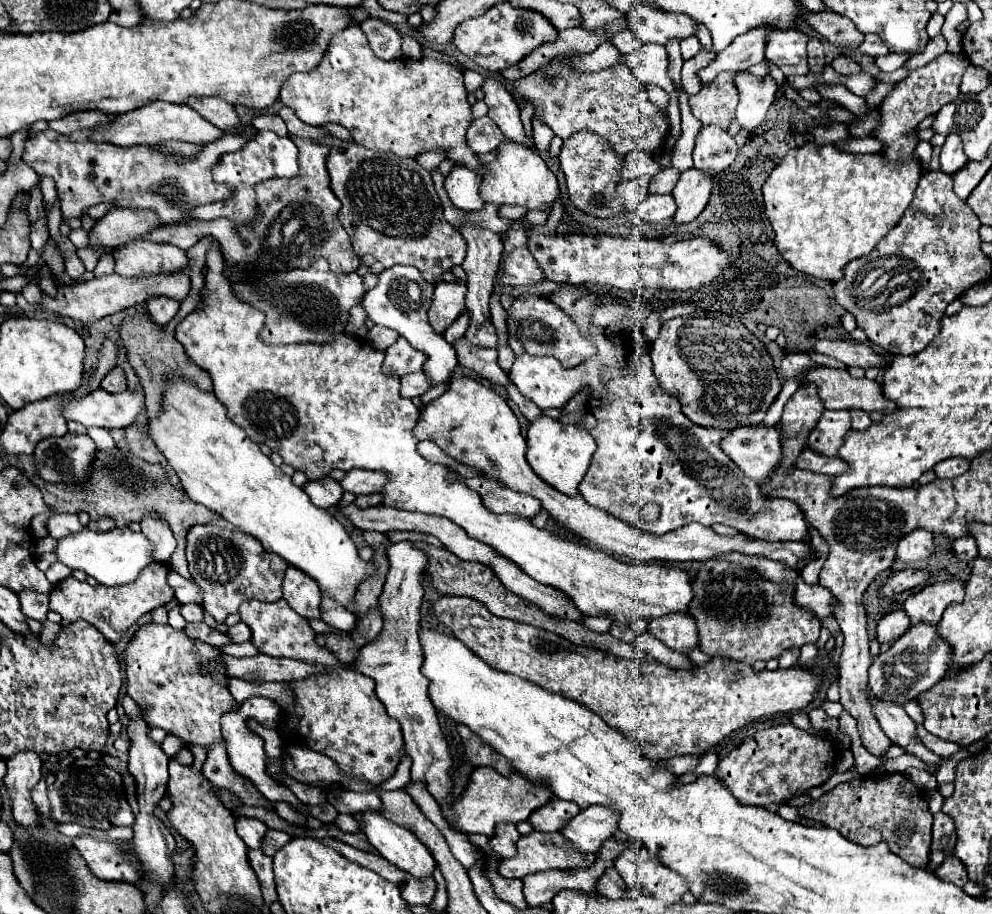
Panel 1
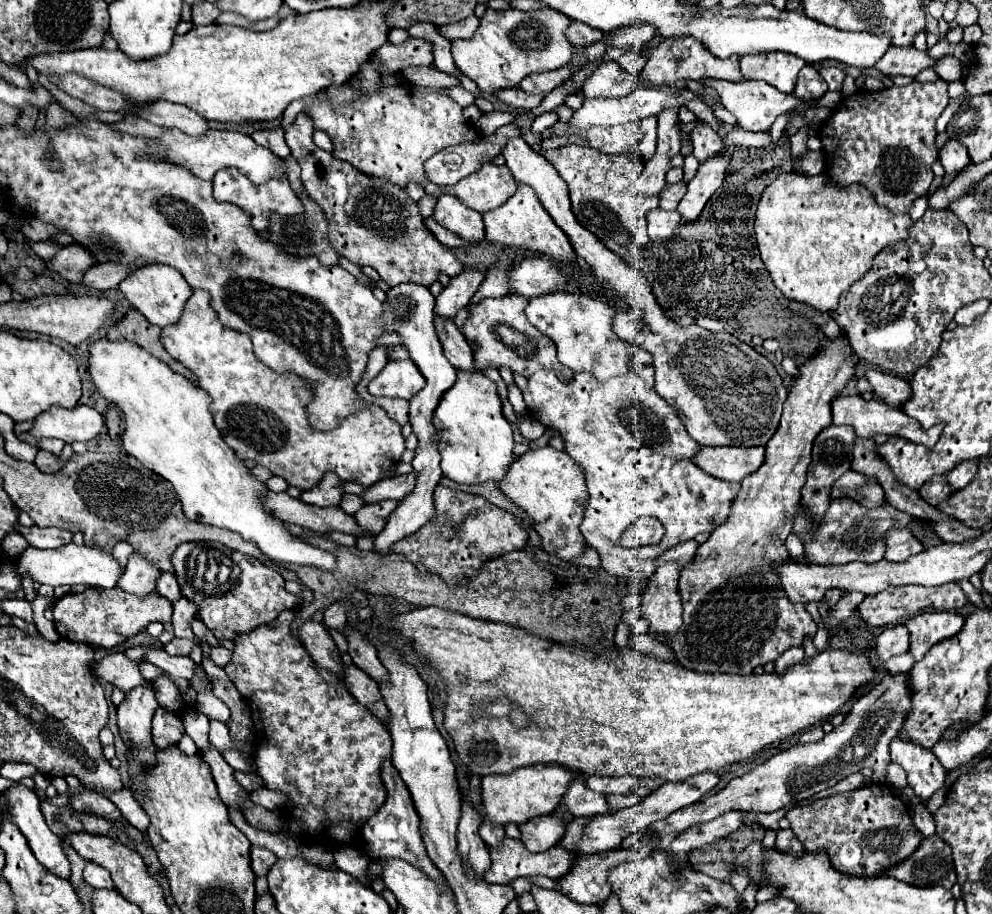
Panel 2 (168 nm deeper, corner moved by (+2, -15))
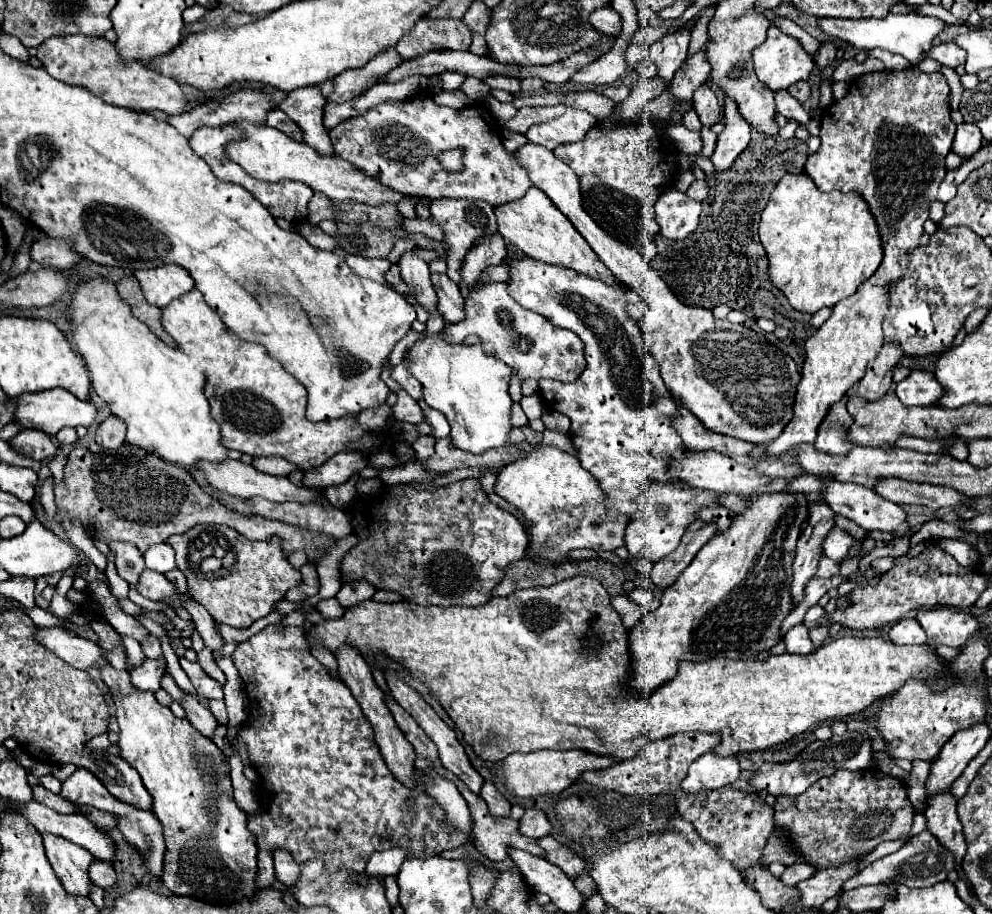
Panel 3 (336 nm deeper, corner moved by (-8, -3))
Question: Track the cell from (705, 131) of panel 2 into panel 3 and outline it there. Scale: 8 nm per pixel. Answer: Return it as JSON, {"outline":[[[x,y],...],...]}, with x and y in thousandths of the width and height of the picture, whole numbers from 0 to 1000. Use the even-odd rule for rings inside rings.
{"outline":[[[713,92],[705,94],[703,101],[699,103],[699,118],[705,125],[709,140],[717,140],[727,129],[727,116],[723,112],[723,105],[719,103],[719,98]]]}

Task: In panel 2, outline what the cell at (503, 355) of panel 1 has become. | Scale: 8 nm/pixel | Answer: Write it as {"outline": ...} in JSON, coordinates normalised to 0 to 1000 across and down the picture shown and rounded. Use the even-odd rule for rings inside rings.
{"outline":[[[513,422],[513,440],[515,440],[519,453],[531,455],[531,444],[529,444],[529,438],[527,438],[525,427],[521,422]]]}

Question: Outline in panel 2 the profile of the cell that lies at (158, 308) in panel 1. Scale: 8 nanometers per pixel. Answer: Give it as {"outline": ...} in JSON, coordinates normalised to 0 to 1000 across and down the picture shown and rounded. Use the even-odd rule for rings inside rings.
{"outline":[[[154,289],[154,291],[146,291],[140,295],[134,295],[122,311],[120,317],[126,322],[126,326],[156,357],[166,359],[174,352],[178,352],[182,348],[184,335],[191,328],[191,324],[195,322],[195,317],[191,315],[191,311],[186,309],[186,304],[182,302],[182,298],[178,298],[172,291],[162,291],[162,289]]]}

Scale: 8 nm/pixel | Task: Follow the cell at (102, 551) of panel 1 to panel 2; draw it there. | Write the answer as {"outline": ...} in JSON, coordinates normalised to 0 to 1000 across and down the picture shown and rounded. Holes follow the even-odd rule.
{"outline":[[[72,593],[72,595],[66,595],[55,602],[39,602],[39,600],[27,597],[23,602],[23,606],[15,613],[15,628],[19,632],[29,630],[33,637],[49,639],[49,641],[86,639],[86,641],[94,641],[94,643],[116,643],[118,635],[124,626],[120,621],[118,613],[114,611],[114,606],[108,606],[102,600],[94,600],[94,597],[76,597]]]}

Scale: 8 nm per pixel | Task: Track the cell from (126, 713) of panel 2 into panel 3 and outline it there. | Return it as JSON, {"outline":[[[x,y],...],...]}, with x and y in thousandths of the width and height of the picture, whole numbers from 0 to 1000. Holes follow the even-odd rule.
{"outline":[[[150,722],[132,733],[132,748],[142,757],[158,757],[162,753],[162,742],[166,737],[166,722]]]}

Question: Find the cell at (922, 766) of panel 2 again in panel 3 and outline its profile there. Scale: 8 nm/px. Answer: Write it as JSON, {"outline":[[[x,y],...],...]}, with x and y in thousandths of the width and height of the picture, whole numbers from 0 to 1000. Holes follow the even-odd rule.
{"outline":[[[947,867],[947,871],[939,871],[936,882],[932,886],[934,908],[965,937],[965,945],[969,945],[973,937],[973,919],[969,910],[969,899],[965,895],[965,875],[957,867]]]}

